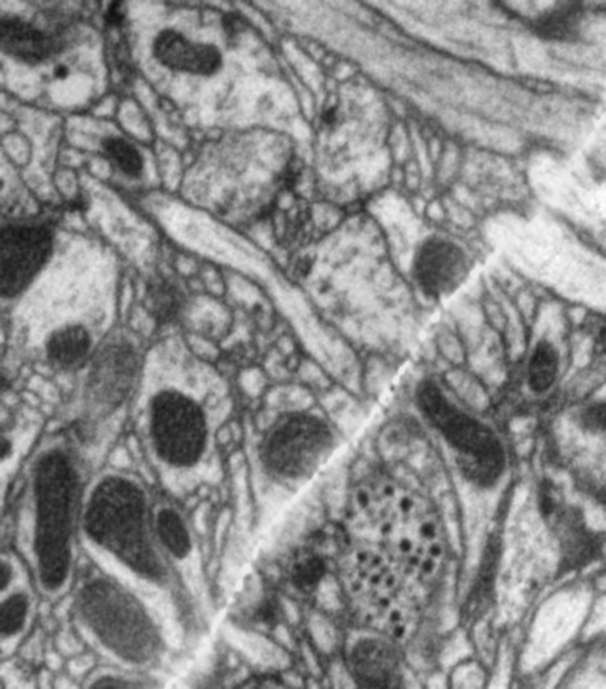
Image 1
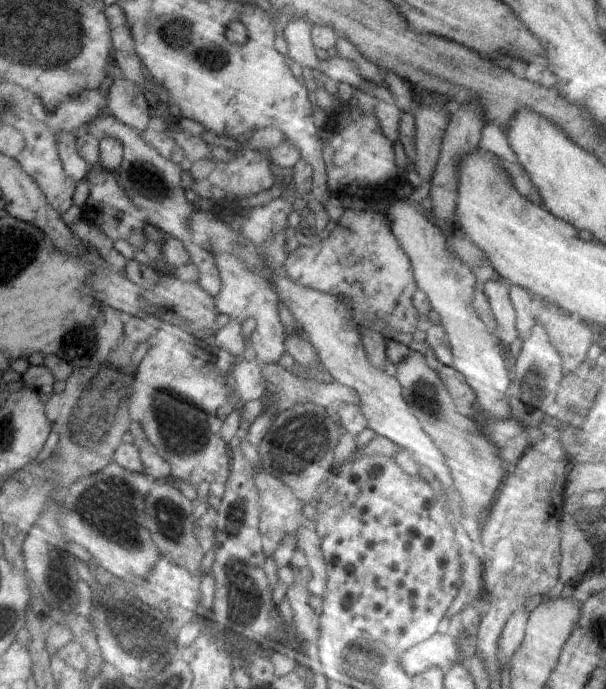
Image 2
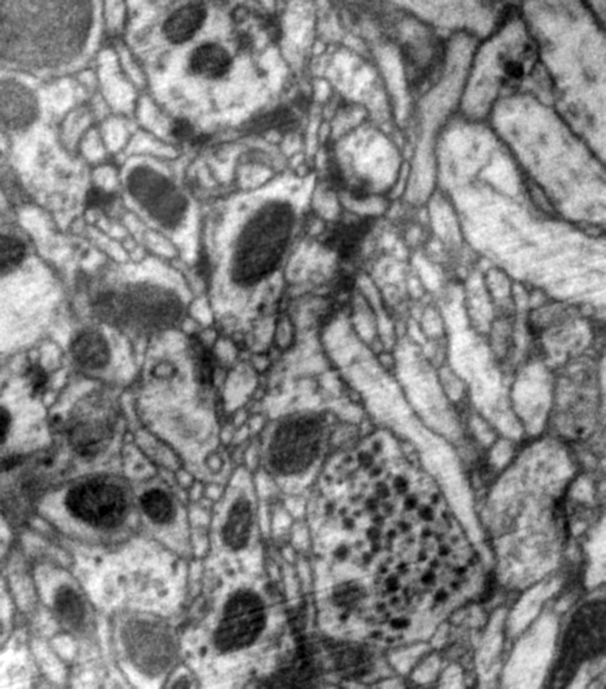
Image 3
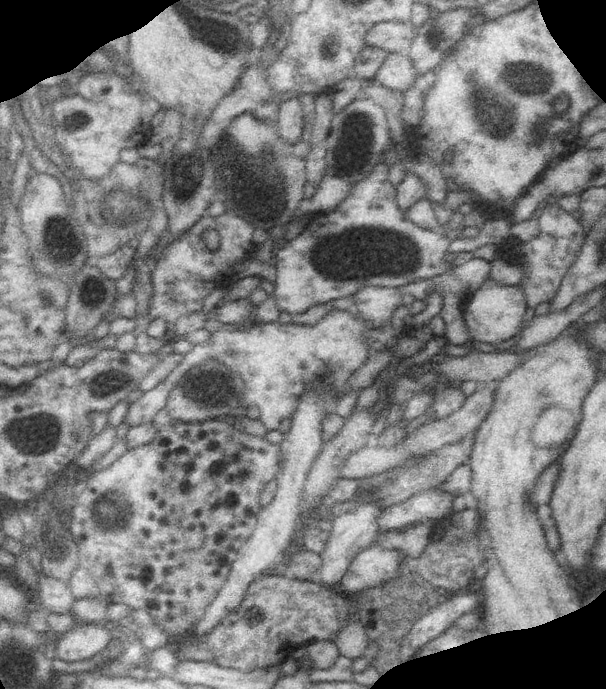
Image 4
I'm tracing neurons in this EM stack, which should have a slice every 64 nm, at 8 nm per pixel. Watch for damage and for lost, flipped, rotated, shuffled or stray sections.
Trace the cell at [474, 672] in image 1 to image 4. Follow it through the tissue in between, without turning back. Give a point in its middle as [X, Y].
[79, 643]

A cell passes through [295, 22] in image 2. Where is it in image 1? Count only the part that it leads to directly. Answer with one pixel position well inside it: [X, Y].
[311, 72]

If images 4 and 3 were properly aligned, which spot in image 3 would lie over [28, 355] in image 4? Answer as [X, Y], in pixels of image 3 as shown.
[171, 586]

